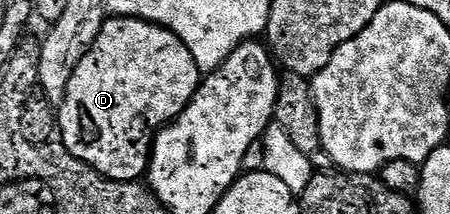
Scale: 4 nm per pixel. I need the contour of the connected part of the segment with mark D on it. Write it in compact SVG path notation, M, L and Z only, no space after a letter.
M107 17L100 28L100 36L96 36L84 60L80 60L76 72L72 72L66 98L57 107L61 145L105 178L137 182L150 169L154 135L181 116L201 86L203 77L203 71L199 70L184 40L168 28L145 22L142 18Z

